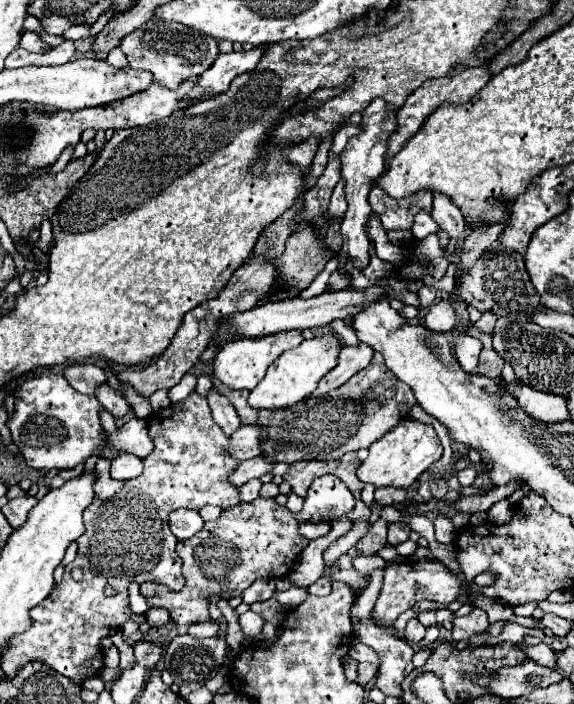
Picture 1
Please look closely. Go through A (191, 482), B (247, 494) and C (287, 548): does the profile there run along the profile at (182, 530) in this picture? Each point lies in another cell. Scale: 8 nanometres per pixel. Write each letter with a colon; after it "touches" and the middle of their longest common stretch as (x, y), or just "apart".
A: touches (168, 518)
B: apart
C: touches (193, 535)

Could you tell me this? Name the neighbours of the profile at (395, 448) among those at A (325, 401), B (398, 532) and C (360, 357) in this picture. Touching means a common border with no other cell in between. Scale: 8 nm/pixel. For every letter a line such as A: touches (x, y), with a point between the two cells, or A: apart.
A: touches (385, 433)
B: apart
C: apart

